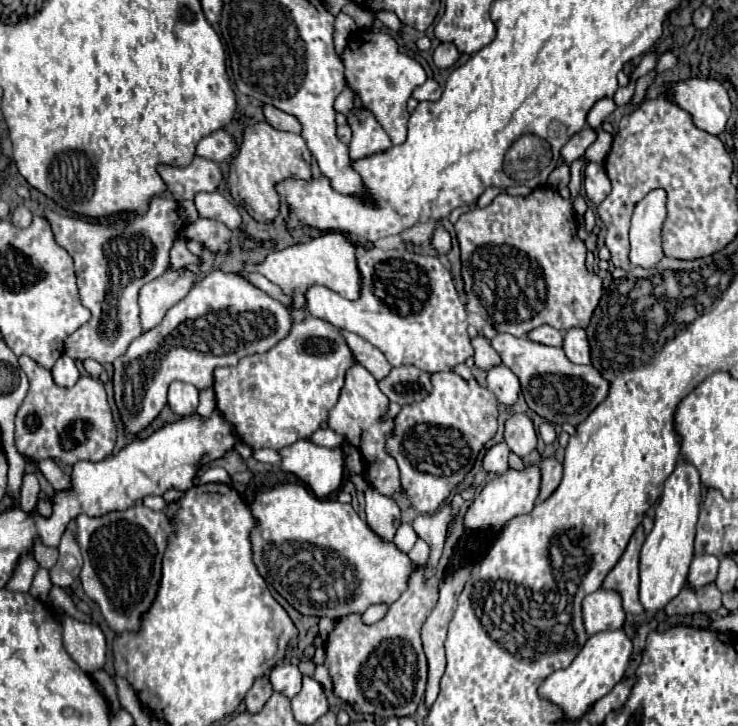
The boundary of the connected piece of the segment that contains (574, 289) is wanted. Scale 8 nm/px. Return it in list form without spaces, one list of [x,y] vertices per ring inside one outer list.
[[[584,158],[570,164],[570,198],[562,198],[556,190],[540,186],[526,196],[498,194],[486,208],[476,208],[458,218],[454,228],[460,242],[466,312],[480,314],[498,332],[512,336],[526,336],[532,328],[542,324],[550,324],[560,332],[588,326],[602,298],[602,280],[586,270],[586,246],[576,236],[574,198],[582,188],[582,166],[586,166]]]

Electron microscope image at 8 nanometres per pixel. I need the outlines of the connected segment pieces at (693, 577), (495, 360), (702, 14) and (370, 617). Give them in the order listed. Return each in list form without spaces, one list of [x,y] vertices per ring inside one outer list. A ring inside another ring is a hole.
[[[696,554],[692,564],[690,564],[690,574],[688,574],[688,582],[694,588],[700,588],[704,584],[710,584],[716,580],[718,574],[718,558],[710,556],[710,554]]]
[[[482,334],[472,338],[472,348],[474,348],[474,364],[476,364],[476,368],[490,370],[490,368],[500,364],[498,352],[490,346],[490,342]]]
[[[700,6],[694,16],[692,16],[692,22],[696,28],[708,28],[710,22],[712,22],[712,10],[708,6]]]
[[[376,604],[376,606],[370,606],[360,618],[362,618],[364,624],[374,624],[374,622],[378,622],[386,614],[386,610],[388,610],[386,604]]]

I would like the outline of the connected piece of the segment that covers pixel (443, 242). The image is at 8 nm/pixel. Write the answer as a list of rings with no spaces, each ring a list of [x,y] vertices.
[[[436,228],[434,236],[432,236],[432,244],[438,250],[438,254],[446,254],[450,250],[450,234],[444,228]]]

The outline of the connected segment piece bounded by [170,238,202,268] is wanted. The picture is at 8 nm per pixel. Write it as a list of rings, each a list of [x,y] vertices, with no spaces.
[[[184,238],[176,240],[176,244],[174,244],[172,252],[170,252],[170,260],[172,260],[174,268],[184,268],[184,266],[190,266],[190,264],[196,264],[196,266],[202,264],[200,256],[190,254],[190,250],[184,246]]]

